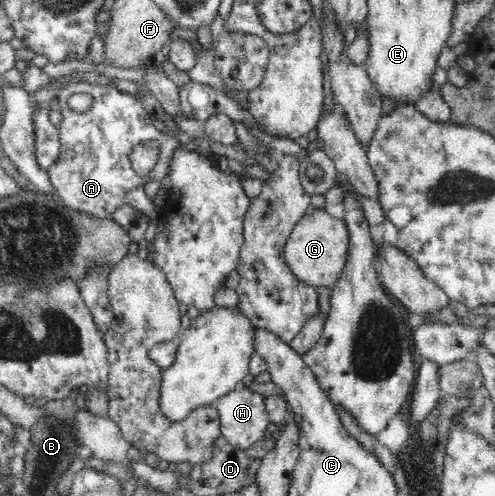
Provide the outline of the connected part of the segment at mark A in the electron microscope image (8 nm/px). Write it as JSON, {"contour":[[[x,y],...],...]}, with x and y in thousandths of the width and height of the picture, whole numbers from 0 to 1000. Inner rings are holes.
{"contour":[[[158,165],[125,179],[111,200],[111,212],[127,230],[117,258],[123,302],[117,323],[93,345],[119,401],[139,419],[190,440],[224,440],[255,409],[255,395],[269,379],[307,363],[325,365],[339,351],[347,317],[364,288],[311,256],[313,238],[291,220],[291,210],[273,190],[263,192],[220,173]],[[145,190],[186,194],[186,218],[170,230],[145,222],[137,214],[137,198]],[[305,284],[323,290],[321,327],[299,351],[283,353],[267,341],[263,313],[271,294]]]}

